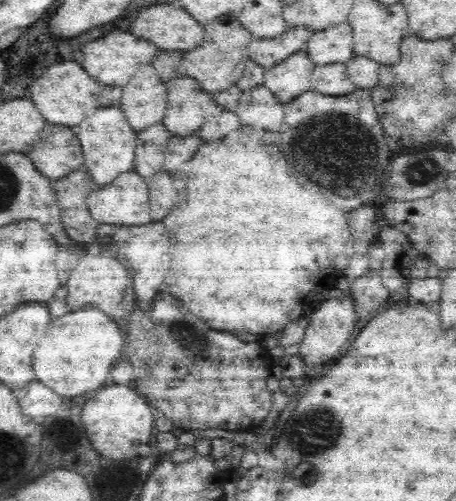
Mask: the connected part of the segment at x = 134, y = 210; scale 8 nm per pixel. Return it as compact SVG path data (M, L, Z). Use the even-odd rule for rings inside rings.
M134 170L91 191L86 200L94 220L115 225L146 224L152 220L148 206L148 186Z

